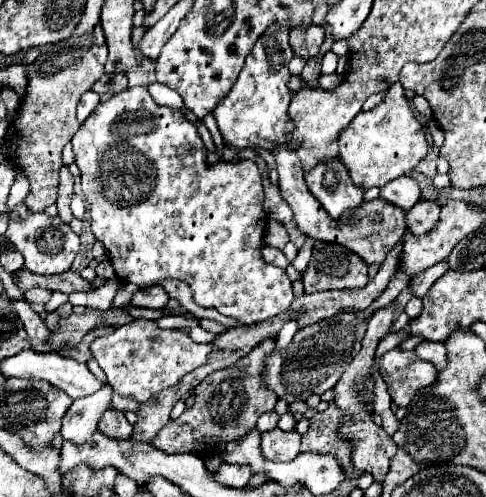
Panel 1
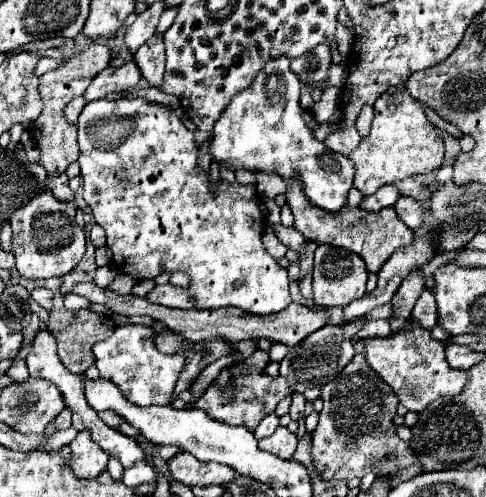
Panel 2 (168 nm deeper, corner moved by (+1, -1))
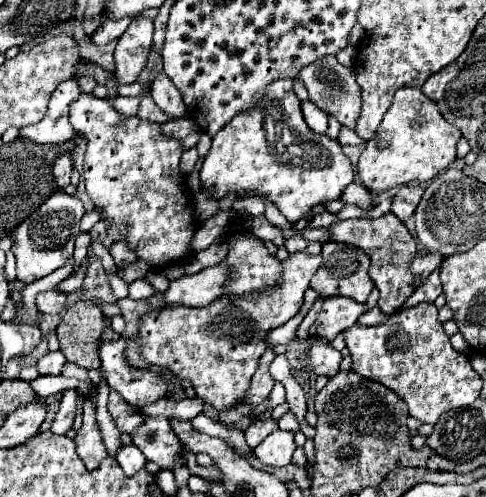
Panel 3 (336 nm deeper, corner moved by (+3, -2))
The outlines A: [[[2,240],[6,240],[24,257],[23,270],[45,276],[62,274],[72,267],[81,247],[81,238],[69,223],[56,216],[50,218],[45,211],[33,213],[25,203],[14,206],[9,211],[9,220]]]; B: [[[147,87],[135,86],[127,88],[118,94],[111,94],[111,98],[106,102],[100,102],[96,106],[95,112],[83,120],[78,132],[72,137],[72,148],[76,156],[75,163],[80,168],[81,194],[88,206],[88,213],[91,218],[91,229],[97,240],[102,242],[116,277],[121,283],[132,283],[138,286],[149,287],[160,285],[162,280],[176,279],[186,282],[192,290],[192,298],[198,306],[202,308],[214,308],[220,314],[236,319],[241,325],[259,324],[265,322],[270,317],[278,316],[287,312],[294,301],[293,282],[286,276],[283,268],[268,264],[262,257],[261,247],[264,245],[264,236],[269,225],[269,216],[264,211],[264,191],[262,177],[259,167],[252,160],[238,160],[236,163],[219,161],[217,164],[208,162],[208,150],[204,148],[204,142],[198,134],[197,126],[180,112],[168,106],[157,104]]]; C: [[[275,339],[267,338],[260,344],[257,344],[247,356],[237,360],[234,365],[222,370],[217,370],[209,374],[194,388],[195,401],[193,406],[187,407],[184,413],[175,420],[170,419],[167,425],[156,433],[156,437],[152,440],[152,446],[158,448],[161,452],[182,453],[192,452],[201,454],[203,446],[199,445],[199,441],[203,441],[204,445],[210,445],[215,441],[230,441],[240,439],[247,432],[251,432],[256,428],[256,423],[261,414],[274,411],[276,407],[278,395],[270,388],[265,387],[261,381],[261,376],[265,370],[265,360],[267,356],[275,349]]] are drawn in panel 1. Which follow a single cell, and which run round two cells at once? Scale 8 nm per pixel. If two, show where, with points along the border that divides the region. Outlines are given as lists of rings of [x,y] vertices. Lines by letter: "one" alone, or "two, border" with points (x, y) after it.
A: one
B: one
C: one

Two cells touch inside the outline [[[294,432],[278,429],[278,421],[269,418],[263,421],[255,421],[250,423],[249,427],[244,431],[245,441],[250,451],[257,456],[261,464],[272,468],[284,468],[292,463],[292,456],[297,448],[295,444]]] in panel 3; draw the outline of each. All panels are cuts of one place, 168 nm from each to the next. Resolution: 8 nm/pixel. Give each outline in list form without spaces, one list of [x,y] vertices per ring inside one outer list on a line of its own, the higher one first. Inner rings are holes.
[[[273,418],[250,423],[249,427],[244,431],[245,441],[250,451],[255,450],[258,444],[261,444],[269,434],[272,434],[277,429],[278,421],[273,420]]]
[[[277,429],[269,434],[255,450],[251,451],[257,456],[261,464],[272,468],[284,468],[292,463],[292,456],[297,448],[295,444],[294,432]]]

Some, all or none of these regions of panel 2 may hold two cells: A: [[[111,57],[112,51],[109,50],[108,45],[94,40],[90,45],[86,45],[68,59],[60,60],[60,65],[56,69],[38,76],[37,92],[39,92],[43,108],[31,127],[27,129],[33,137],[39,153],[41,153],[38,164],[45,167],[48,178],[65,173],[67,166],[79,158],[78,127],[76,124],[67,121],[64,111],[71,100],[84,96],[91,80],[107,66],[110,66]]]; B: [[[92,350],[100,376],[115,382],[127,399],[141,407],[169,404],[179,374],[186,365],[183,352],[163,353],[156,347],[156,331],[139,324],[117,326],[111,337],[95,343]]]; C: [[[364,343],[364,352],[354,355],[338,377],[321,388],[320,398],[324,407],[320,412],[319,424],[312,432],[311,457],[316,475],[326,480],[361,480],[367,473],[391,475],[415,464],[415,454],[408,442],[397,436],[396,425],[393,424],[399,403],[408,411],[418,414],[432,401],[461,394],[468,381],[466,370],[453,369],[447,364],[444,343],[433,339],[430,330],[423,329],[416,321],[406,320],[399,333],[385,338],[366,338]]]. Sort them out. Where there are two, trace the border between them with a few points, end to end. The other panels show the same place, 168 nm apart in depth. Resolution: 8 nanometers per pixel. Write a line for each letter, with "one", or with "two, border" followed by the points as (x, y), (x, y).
A: one
B: one
C: two, border (364, 351), (365, 358), (370, 367), (388, 386), (399, 402)

